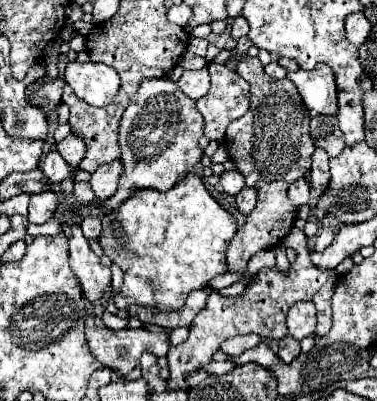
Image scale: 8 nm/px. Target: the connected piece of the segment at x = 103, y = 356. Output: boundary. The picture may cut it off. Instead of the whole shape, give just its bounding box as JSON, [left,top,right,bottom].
[85,316,169,374]

